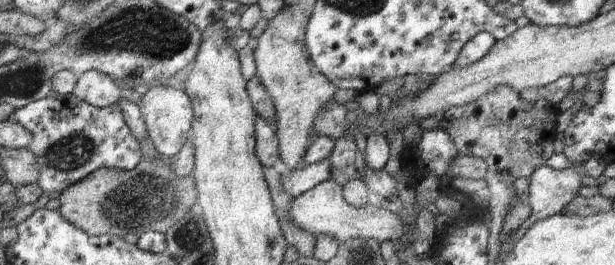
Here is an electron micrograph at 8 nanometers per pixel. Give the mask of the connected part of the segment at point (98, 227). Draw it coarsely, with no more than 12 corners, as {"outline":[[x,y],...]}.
{"outline":[[167,156],[100,168],[58,211],[89,236],[168,231],[197,185]]}

